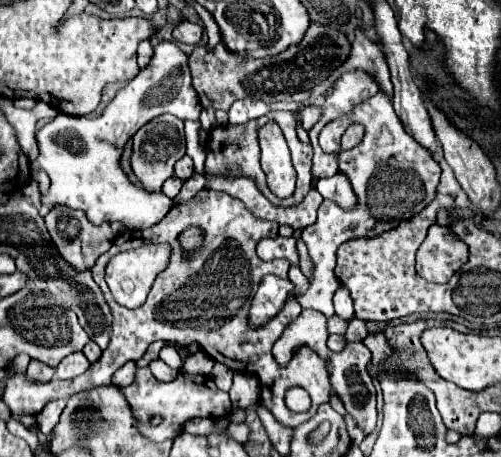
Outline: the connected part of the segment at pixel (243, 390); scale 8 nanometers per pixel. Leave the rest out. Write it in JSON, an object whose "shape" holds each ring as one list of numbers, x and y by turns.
{"shape":[[235,373,233,375,233,387,229,391,233,407,251,407,259,401,259,381,253,375]]}

